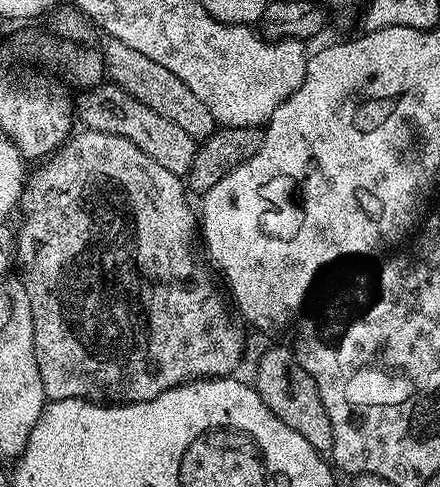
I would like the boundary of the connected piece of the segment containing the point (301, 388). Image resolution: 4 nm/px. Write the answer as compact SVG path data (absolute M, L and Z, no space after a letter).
M276 345L261 355L256 365L254 387L262 403L266 403L266 407L270 407L270 411L274 411L274 415L278 415L278 419L290 427L290 431L298 431L298 435L302 435L302 439L306 439L306 443L310 443L310 447L321 455L331 454L334 427L330 425L330 415L322 405L322 395L318 393L314 379L310 379L306 367L298 363L295 352L289 346L287 349L284 345Z

